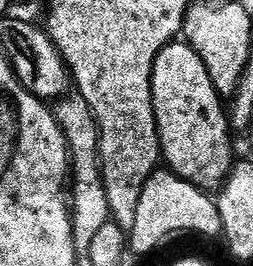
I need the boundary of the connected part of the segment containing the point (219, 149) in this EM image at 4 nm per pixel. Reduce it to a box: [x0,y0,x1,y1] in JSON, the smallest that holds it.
[151,41,237,193]

